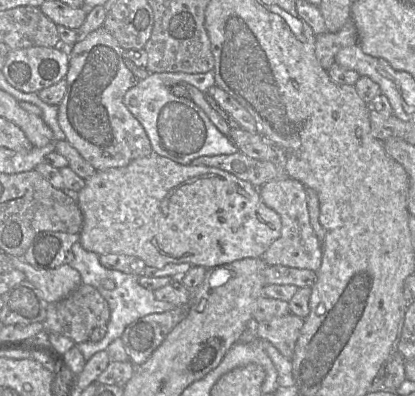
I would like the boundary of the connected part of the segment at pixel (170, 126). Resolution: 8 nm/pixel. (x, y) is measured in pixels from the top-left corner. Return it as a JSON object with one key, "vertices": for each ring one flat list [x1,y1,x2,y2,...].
{"vertices":[[214,71,199,74,150,73,124,95,124,105,143,126,153,152,182,165,191,165,194,159,201,156,238,152,229,136,222,134,200,107,188,98,177,97,171,93,170,87,178,82,187,82,201,92,208,93,215,85]]}

